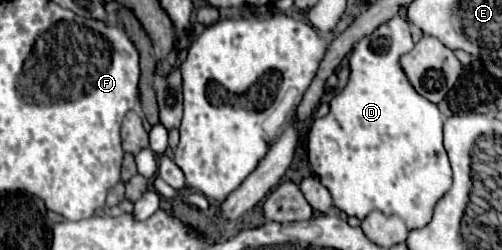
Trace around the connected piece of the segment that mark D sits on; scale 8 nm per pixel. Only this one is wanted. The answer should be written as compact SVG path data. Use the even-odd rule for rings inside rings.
M392 17L390 21L386 21L384 25L380 25L374 33L370 33L368 37L362 37L352 53L350 53L350 79L348 79L348 85L338 93L334 95L334 99L330 101L330 113L322 119L314 119L312 127L310 127L310 133L308 133L308 163L310 167L314 169L314 173L318 175L318 179L322 181L322 185L330 191L332 199L334 199L334 205L344 211L348 217L358 217L360 221L366 219L366 215L370 211L382 211L384 215L398 215L408 231L412 229L422 229L424 225L428 225L428 221L432 219L432 209L436 205L436 201L450 189L452 185L452 171L450 171L450 161L448 161L448 155L446 155L446 149L444 149L444 143L442 143L442 123L444 123L444 117L440 113L440 109L430 103L428 99L420 97L414 87L408 83L404 71L400 69L400 55L408 53L414 49L414 41L412 41L412 33L410 33L410 21L406 17Z

